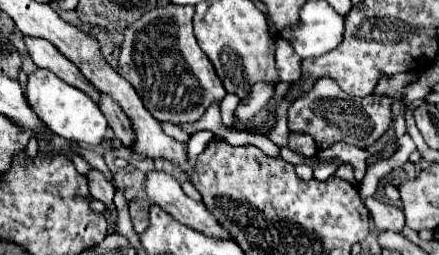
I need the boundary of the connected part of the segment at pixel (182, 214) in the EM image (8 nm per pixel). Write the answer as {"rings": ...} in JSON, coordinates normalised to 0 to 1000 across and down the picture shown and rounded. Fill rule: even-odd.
{"rings":[[[346,671],[337,686],[333,757],[346,796],[378,820],[396,859],[410,859],[410,875],[419,875],[424,890],[437,890],[442,906],[456,906],[474,929],[524,937],[519,906],[510,906],[510,890],[501,890],[492,851],[465,812],[465,796],[433,780],[415,749],[410,718],[401,702],[392,702],[387,686]]]}

